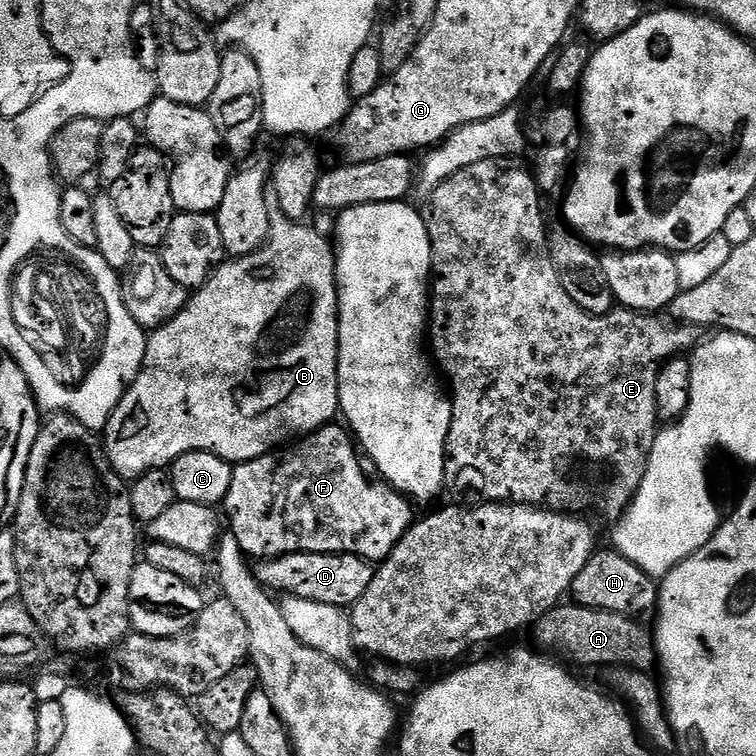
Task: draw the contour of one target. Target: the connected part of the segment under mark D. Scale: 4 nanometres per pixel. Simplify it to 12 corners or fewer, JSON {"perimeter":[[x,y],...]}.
{"perimeter":[[345,552],[261,560],[256,581],[341,610],[370,590],[373,561]]}

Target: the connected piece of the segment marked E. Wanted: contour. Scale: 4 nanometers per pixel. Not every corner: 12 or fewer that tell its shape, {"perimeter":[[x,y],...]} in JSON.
{"perimeter":[[536,177],[427,197],[450,488],[619,521],[701,329],[558,282]]}

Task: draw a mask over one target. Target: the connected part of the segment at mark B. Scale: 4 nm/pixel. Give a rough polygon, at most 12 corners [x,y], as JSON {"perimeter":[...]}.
{"perimeter":[[266,190],[102,433],[119,476],[337,419],[336,253]]}

